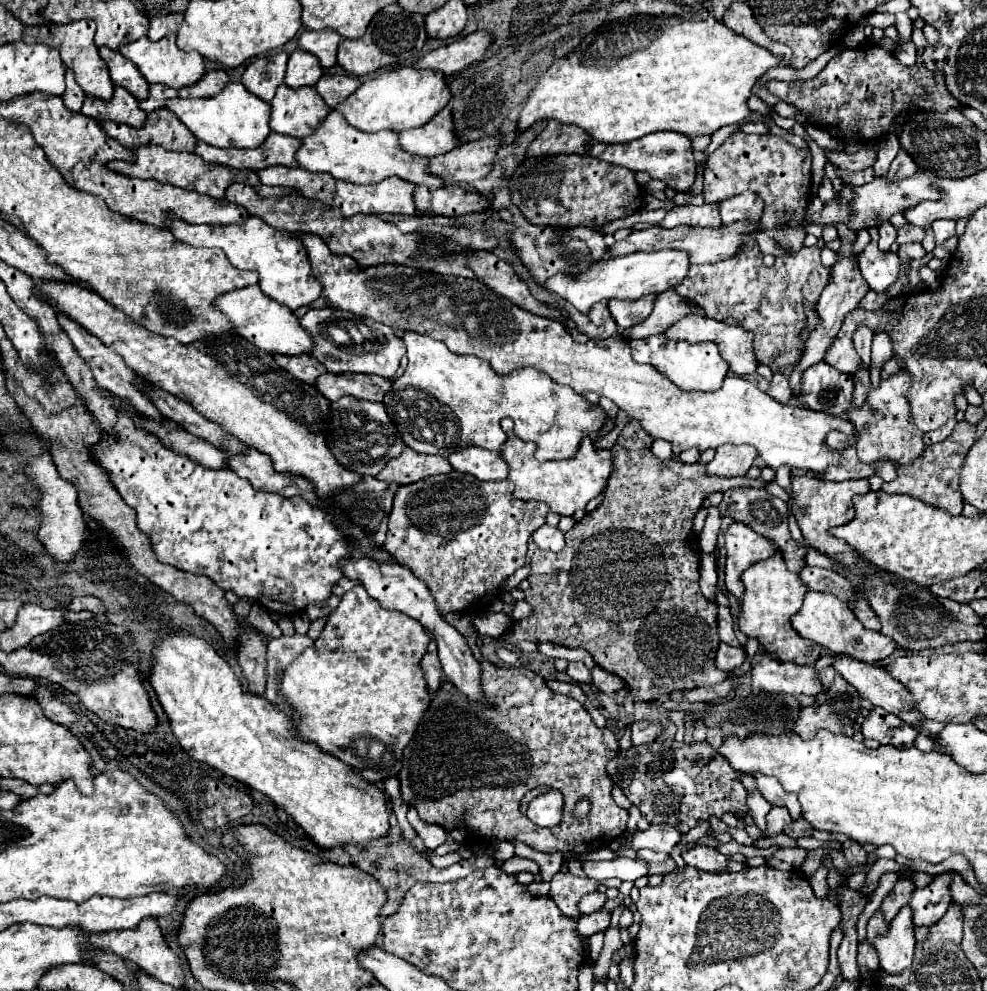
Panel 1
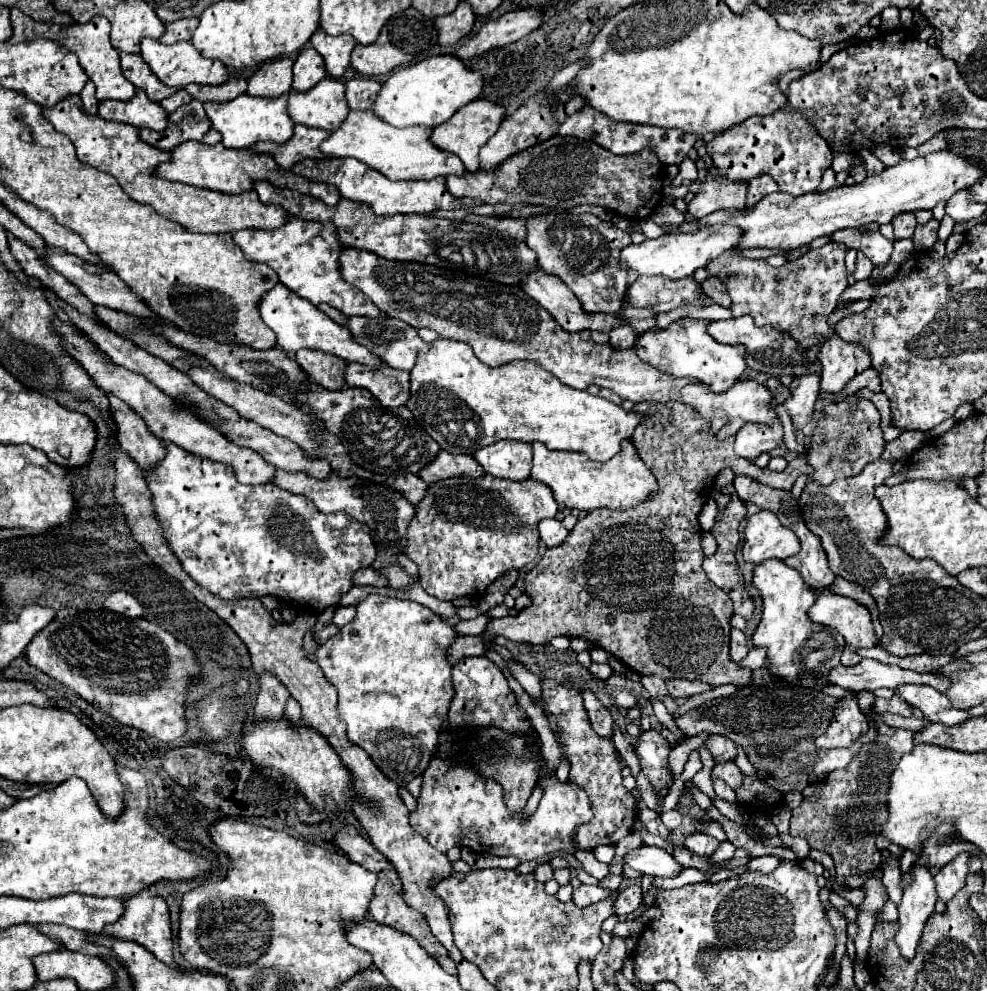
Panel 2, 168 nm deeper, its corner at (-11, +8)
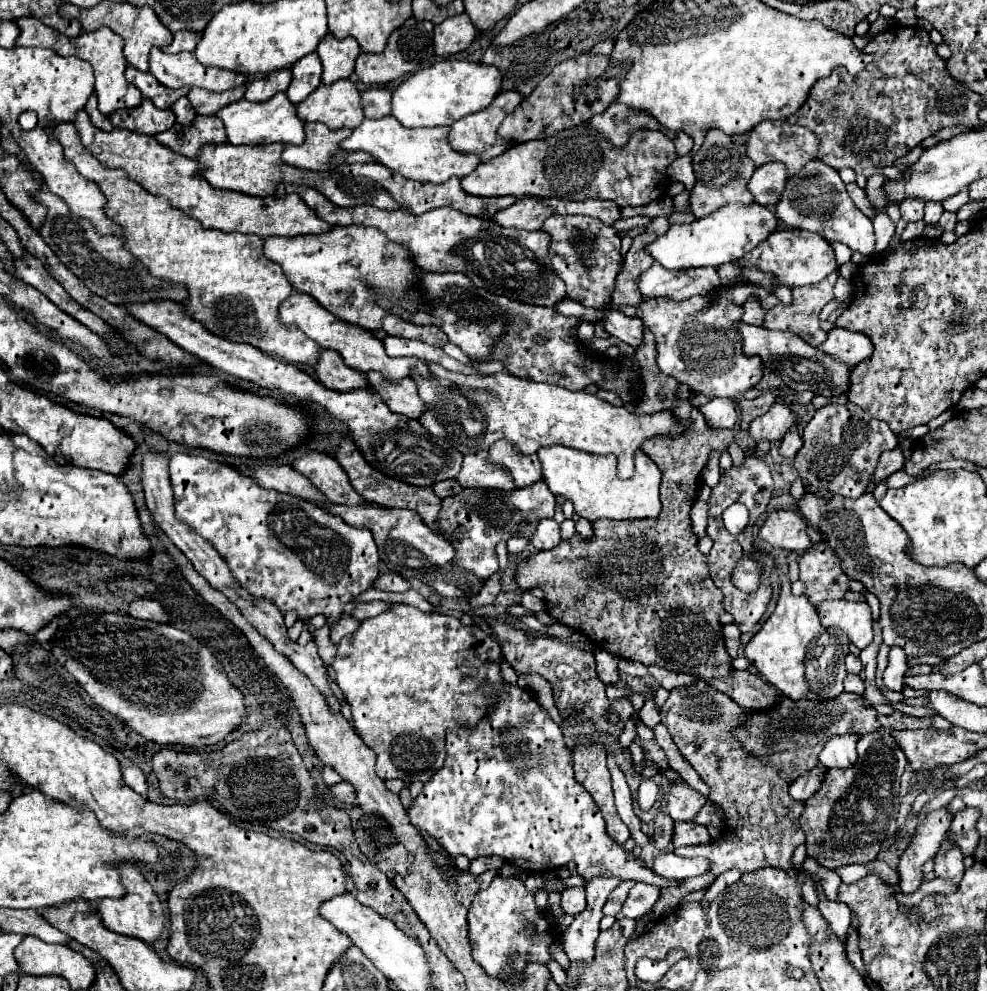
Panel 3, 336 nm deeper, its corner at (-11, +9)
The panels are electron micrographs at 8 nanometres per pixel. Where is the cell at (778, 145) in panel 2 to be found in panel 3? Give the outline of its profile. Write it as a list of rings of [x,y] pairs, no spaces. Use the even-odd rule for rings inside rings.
[[[786,119],[782,121],[762,121],[752,131],[748,131],[746,153],[754,161],[754,165],[764,165],[770,161],[780,161],[786,165],[788,177],[796,175],[808,161],[816,159],[816,149],[820,147],[820,139],[808,127],[792,125]]]

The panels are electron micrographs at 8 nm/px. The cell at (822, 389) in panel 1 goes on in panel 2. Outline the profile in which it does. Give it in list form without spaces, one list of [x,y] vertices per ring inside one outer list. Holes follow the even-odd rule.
[[[832,334],[818,350],[818,362],[822,364],[820,388],[824,392],[840,394],[848,380],[870,368],[870,354],[862,344],[846,342],[838,334]]]

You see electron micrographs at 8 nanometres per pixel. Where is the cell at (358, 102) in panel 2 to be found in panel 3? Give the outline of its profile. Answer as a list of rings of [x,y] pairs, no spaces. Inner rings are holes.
[[[372,87],[362,93],[362,109],[364,117],[380,119],[390,115],[390,89],[386,87]]]

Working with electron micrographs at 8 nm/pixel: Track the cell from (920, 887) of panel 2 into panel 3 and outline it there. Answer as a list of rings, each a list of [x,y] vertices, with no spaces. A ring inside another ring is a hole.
[[[944,807],[944,809],[932,811],[926,817],[926,821],[922,821],[918,825],[916,835],[912,837],[912,841],[906,847],[904,855],[900,857],[900,865],[898,865],[900,891],[904,895],[914,893],[922,885],[922,881],[924,881],[922,865],[938,853],[940,843],[948,833],[950,821],[952,821],[952,815],[948,813],[948,807]]]

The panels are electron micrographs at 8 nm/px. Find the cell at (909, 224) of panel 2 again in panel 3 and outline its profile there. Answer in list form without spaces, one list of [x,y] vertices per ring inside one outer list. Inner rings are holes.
[[[904,199],[904,203],[900,203],[900,215],[906,223],[912,221],[920,221],[924,215],[924,201],[918,199]]]

